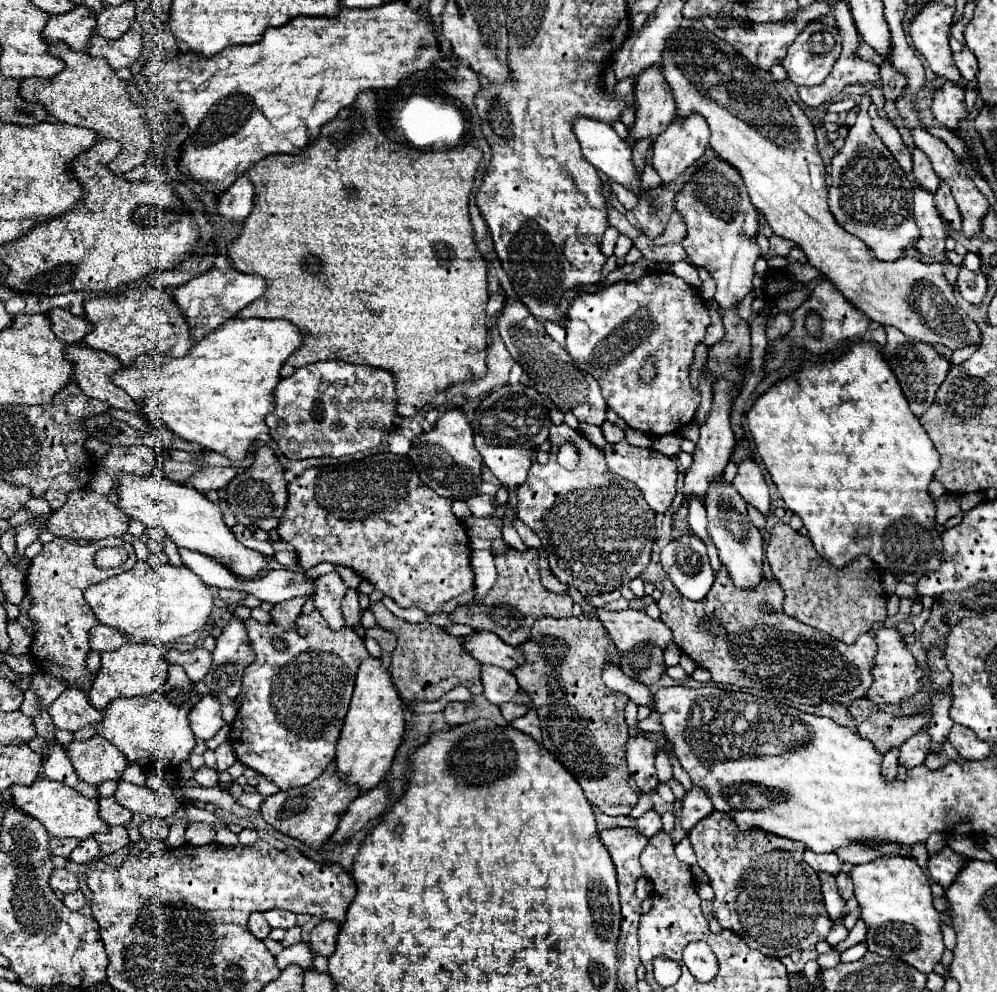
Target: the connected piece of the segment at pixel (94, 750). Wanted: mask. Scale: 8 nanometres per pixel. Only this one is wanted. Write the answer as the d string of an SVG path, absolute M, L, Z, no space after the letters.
M98 734L82 742L74 740L64 750L74 764L78 778L94 786L108 780L118 782L128 766L126 756L112 742L106 742L106 738Z

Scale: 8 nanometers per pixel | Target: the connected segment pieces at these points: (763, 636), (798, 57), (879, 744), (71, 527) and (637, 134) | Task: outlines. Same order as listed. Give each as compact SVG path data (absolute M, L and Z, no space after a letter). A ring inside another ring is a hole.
M721 568L715 575L712 590L706 598L692 602L682 598L676 586L666 578L662 582L662 598L658 600L660 606L660 620L672 630L674 642L680 646L684 654L688 654L698 666L708 668L712 674L712 682L722 684L736 684L740 688L758 688L772 692L774 698L782 704L820 704L820 702L844 702L852 704L858 698L866 696L866 690L872 686L872 668L876 658L876 642L872 636L862 634L854 644L838 642L812 626L790 618L782 610L784 590L778 586L776 580L762 580L762 584L754 590L738 590L732 586L728 572ZM762 608L772 608L772 612L764 612Z
M808 22L806 28L796 36L794 44L788 48L788 54L784 58L784 66L790 70L790 82L796 86L816 86L822 84L824 78L830 74L834 62L838 60L842 50L842 38L838 34L838 28L828 22Z
M878 708L858 726L858 734L862 738L872 740L876 748L884 754L888 748L900 746L906 738L920 732L930 722L930 718L932 718L930 708L922 714L912 716L892 716Z
M82 488L82 490L70 492L66 504L50 516L48 530L60 538L102 540L108 536L122 536L128 530L128 516L122 510L118 510L106 496L96 494L90 488Z
M654 64L646 68L636 82L636 124L630 128L630 140L646 136L656 138L676 118L674 94L662 78L662 66Z

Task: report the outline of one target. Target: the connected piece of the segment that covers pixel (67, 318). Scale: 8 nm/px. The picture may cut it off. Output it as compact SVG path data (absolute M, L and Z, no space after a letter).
M54 308L54 310L50 310L50 318L52 318L52 330L54 330L54 334L60 340L68 342L68 344L80 342L92 330L92 322L86 322L84 318L74 316L68 310Z

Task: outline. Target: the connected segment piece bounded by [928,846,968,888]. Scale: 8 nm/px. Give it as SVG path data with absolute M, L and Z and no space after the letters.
M946 846L940 854L936 854L936 856L932 856L932 858L928 860L930 876L932 876L940 886L950 888L952 882L956 880L956 876L960 874L960 870L964 868L966 862L968 862L966 856L960 856L960 854L952 852L952 850Z

